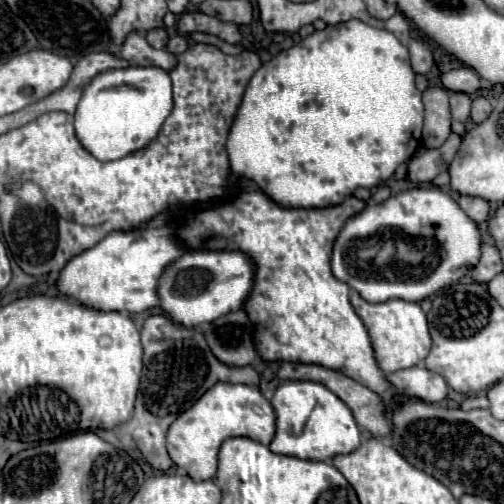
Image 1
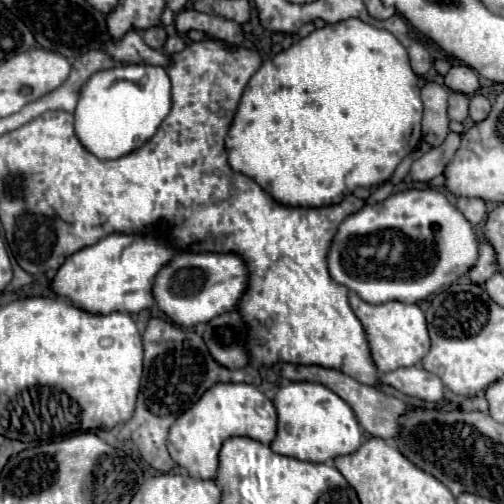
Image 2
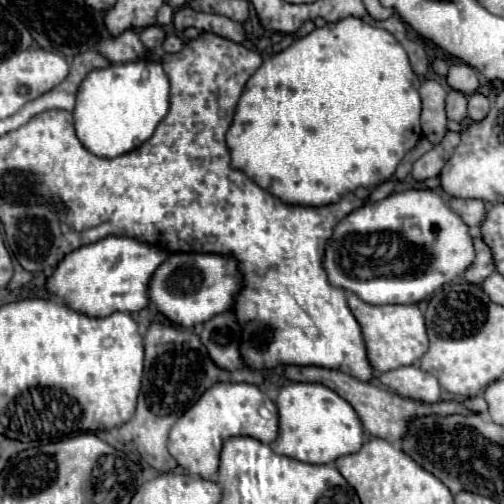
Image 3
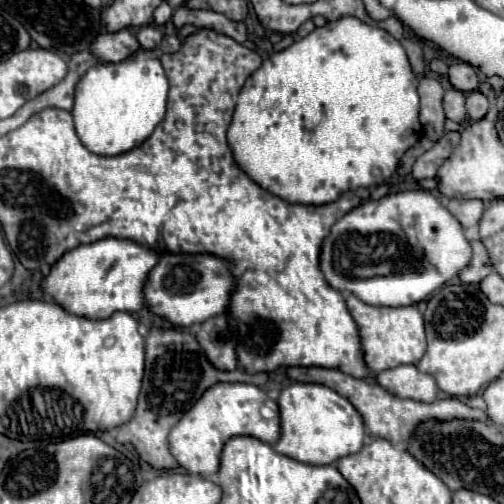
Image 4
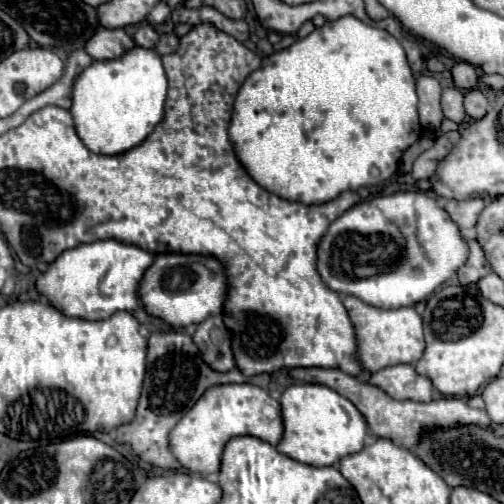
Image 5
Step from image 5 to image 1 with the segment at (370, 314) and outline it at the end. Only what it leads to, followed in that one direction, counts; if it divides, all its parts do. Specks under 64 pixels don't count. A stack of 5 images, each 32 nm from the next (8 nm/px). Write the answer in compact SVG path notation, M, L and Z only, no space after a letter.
M356 290L350 292L350 304L370 334L376 362L380 364L380 370L384 374L392 374L396 370L418 366L424 362L424 358L430 352L432 340L428 332L426 314L422 312L420 304L404 302L404 300L388 300L384 304L370 304L362 300Z

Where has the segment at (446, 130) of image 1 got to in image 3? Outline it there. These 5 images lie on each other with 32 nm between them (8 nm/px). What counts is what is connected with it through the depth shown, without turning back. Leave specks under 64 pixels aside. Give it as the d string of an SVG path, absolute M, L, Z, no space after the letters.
M422 80L420 84L420 98L422 98L422 132L432 144L438 144L446 134L446 90L436 80Z

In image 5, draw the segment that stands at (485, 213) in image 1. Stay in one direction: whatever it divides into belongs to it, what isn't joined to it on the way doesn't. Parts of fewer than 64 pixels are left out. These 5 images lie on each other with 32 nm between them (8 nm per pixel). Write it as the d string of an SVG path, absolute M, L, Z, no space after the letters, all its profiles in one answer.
M470 198L470 200L448 200L442 204L442 208L452 216L452 222L464 232L476 226L476 218L480 210L484 208L482 198Z

